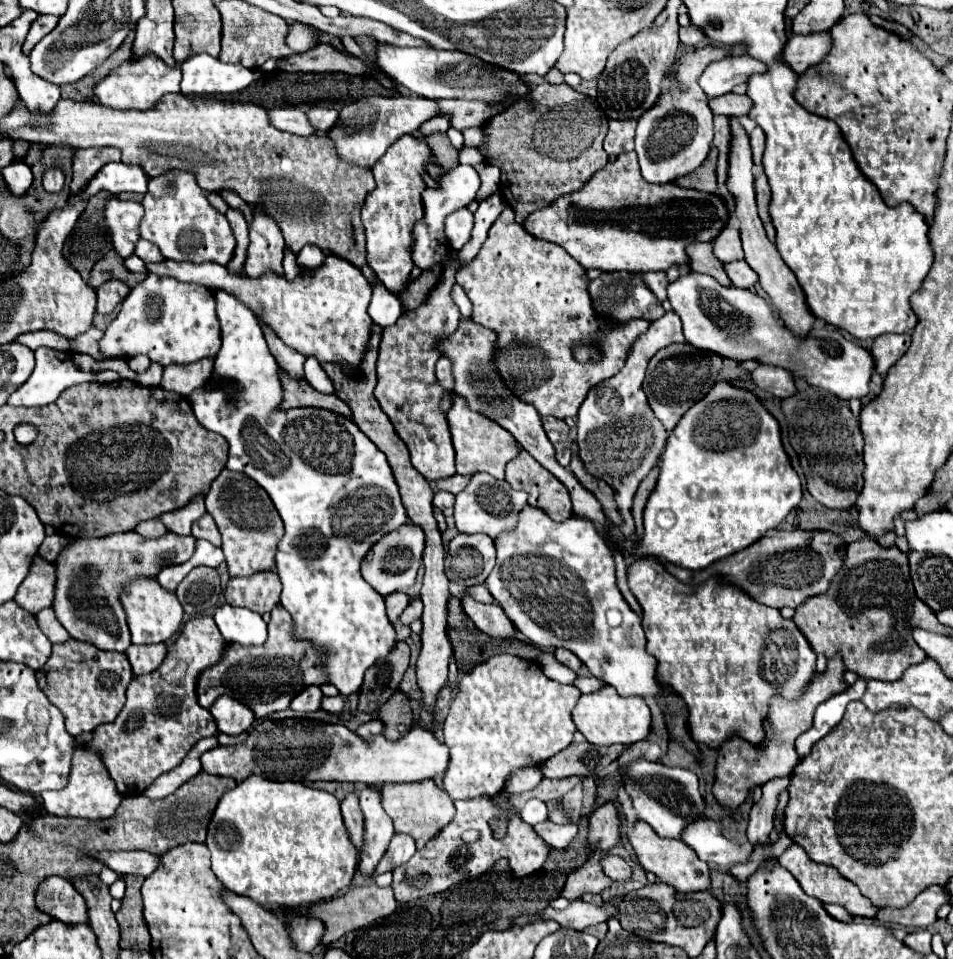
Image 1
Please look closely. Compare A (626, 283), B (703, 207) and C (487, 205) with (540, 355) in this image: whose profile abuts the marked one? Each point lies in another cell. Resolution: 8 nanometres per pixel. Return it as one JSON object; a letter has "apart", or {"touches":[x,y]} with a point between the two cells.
{"A":{"touches":[607,318]},"B":{"touches":[556,244]},"C":{"touches":[486,237]}}

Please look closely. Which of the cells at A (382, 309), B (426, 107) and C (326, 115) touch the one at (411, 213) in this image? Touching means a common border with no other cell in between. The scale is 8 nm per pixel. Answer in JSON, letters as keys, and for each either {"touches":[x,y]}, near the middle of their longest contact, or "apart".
{"A":{"touches":[382,281]},"B":{"touches":[389,146]},"C":"apart"}

